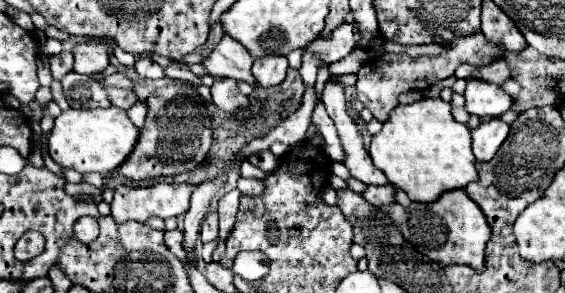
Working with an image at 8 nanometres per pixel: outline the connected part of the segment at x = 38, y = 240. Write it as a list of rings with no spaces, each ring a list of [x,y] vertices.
[[[26,232],[16,242],[16,258],[22,262],[28,262],[44,252],[44,236],[40,232]]]

